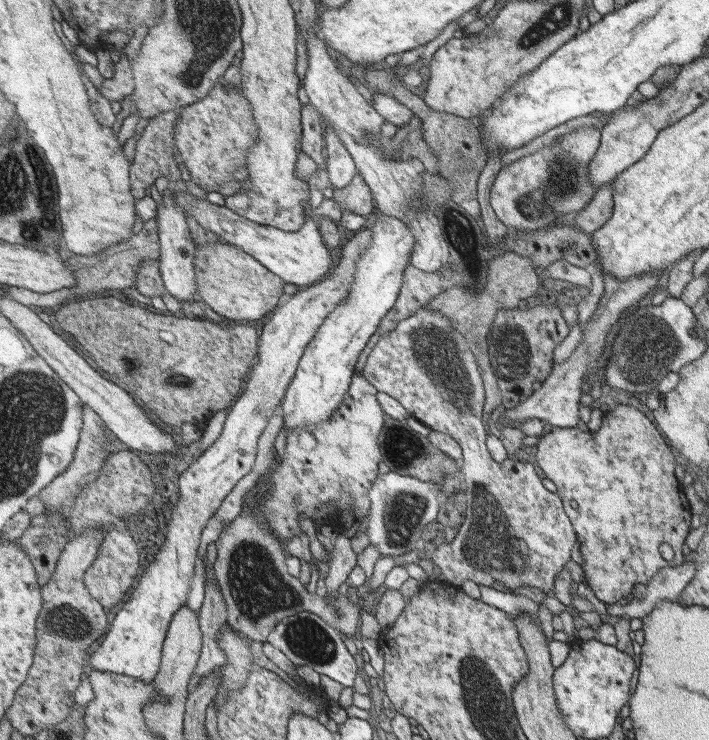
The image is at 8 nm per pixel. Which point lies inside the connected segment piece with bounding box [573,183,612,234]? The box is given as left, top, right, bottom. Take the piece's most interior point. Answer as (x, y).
(595, 213)

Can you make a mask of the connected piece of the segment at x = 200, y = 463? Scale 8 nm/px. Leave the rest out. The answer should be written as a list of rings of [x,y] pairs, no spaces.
[[[367,228],[354,232],[353,237],[344,241],[338,250],[333,274],[329,278],[321,279],[321,282],[313,283],[313,286],[298,288],[299,292],[273,309],[269,320],[261,326],[260,360],[249,378],[249,388],[228,408],[217,440],[179,474],[176,484],[178,501],[175,502],[170,520],[167,521],[164,544],[155,561],[148,565],[129,601],[115,615],[105,638],[95,647],[89,660],[93,671],[123,674],[143,682],[155,680],[161,667],[169,621],[173,613],[185,604],[189,592],[199,532],[203,524],[207,524],[215,508],[221,504],[225,494],[233,488],[233,484],[251,470],[257,438],[267,424],[263,420],[273,414],[275,406],[283,398],[283,393],[295,373],[297,361],[303,355],[303,347],[309,343],[311,337],[316,336],[321,321],[349,296],[353,281],[356,280],[356,262],[360,260],[361,251],[371,240],[371,230]]]

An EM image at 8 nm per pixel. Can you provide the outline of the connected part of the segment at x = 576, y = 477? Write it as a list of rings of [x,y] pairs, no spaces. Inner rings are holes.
[[[619,404],[615,406],[613,410],[601,409],[600,420],[600,427],[595,432],[590,432],[589,430],[581,431],[577,427],[551,427],[550,431],[544,436],[541,436],[537,444],[535,444],[535,448],[537,449],[535,450],[535,461],[537,461],[537,466],[541,468],[543,476],[551,480],[556,486],[556,493],[564,500],[566,513],[568,514],[568,518],[572,520],[573,530],[576,530],[576,533],[579,535],[580,545],[578,547],[581,558],[583,559],[581,567],[586,584],[601,602],[613,604],[615,602],[623,602],[624,598],[631,592],[631,588],[633,588],[635,582],[639,582],[639,584],[647,583],[649,578],[657,573],[657,569],[675,567],[683,563],[681,546],[685,543],[683,542],[683,538],[687,536],[687,530],[689,530],[689,504],[687,504],[685,496],[681,494],[679,484],[677,484],[677,480],[675,480],[675,476],[673,476],[675,460],[673,460],[673,456],[671,456],[669,446],[665,446],[665,442],[663,442],[663,438],[659,436],[659,432],[653,428],[653,424],[651,424],[639,410],[629,405],[622,406]],[[663,542],[671,546],[674,552],[672,560],[664,560],[659,554],[659,544],[663,544]]]

